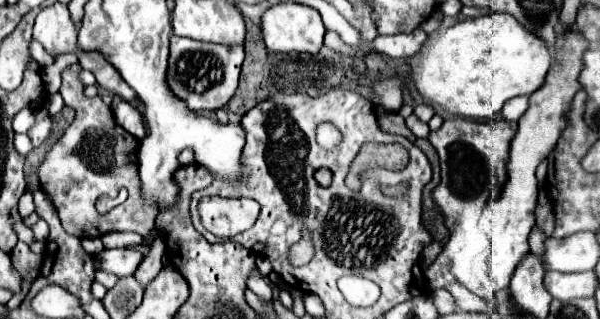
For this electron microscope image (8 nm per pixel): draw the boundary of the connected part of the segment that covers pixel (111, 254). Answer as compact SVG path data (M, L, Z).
M105 249L95 255L99 261L99 269L115 273L119 277L133 275L143 261L143 253L137 249Z

